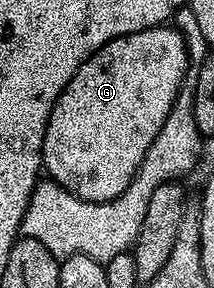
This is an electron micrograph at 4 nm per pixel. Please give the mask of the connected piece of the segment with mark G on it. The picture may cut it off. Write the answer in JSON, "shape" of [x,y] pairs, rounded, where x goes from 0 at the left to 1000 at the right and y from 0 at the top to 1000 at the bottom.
{"shape":[[[794,83],[584,118],[486,153],[486,167],[449,177],[355,264],[336,264],[243,375],[196,503],[210,601],[374,694],[500,701],[561,681],[626,622],[673,528],[710,514],[710,486],[729,486],[748,444],[766,444],[766,417],[785,417],[785,389],[804,389],[888,226],[888,184],[869,177],[850,118]]]}

